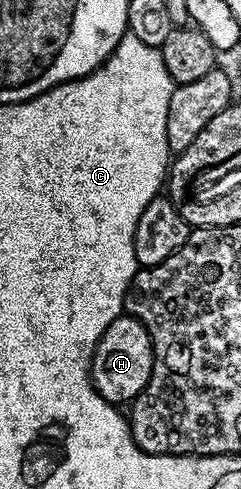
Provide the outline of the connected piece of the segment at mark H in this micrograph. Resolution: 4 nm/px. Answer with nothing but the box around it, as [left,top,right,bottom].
[92,314,154,405]

